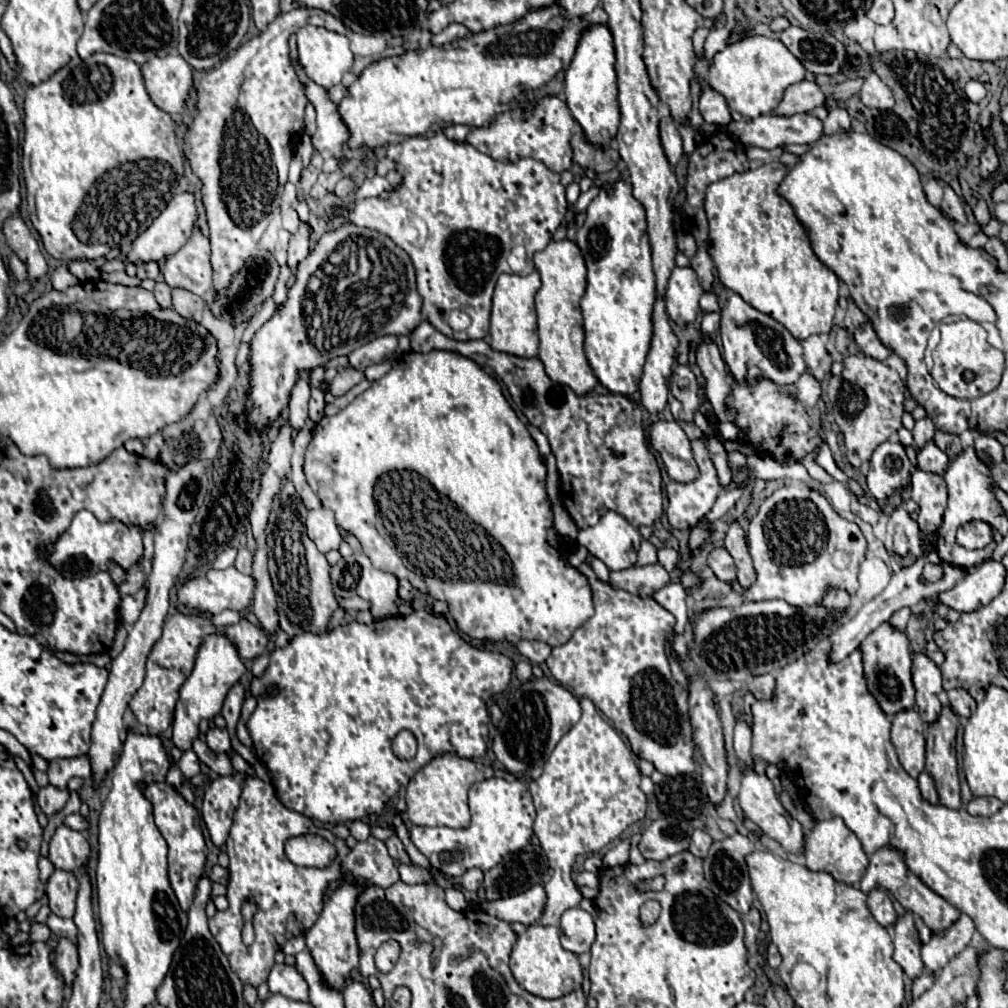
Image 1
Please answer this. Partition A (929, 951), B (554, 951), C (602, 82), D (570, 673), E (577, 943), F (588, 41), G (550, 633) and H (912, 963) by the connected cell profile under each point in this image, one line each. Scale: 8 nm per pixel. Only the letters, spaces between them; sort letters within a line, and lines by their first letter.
A
B
C F
D
E
G
H

